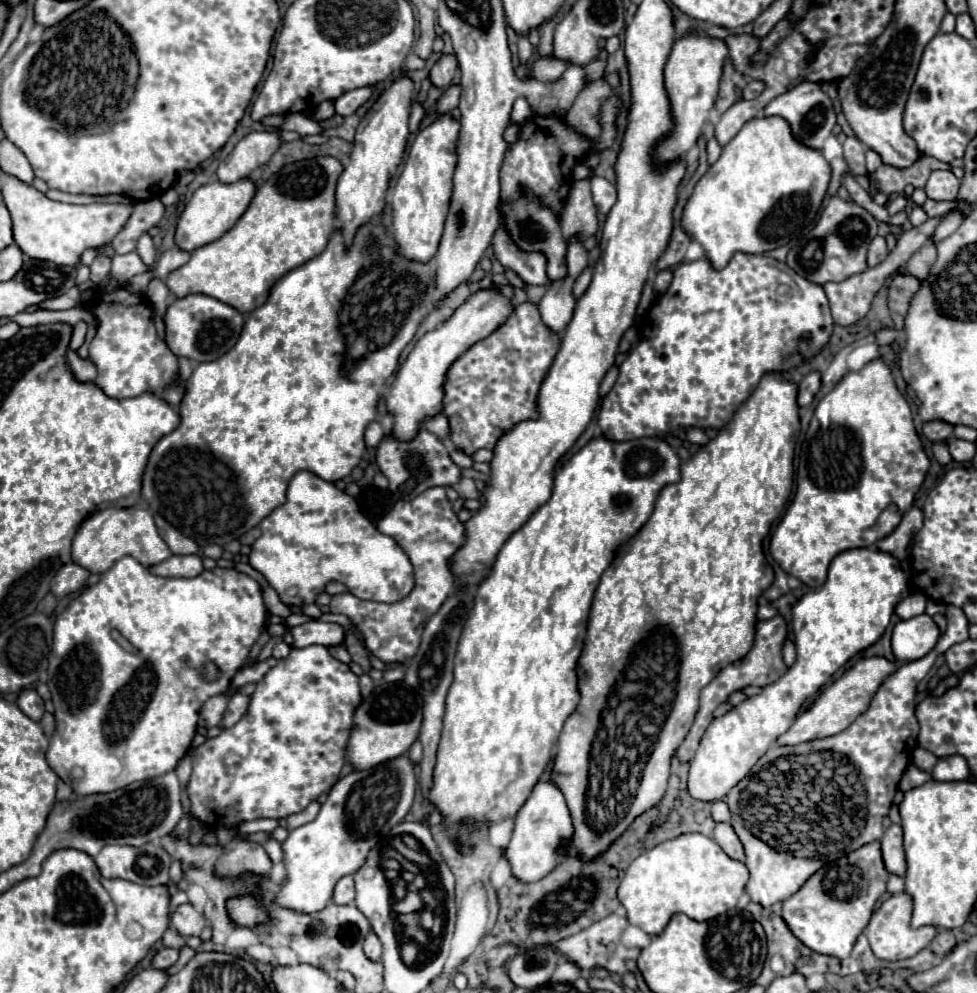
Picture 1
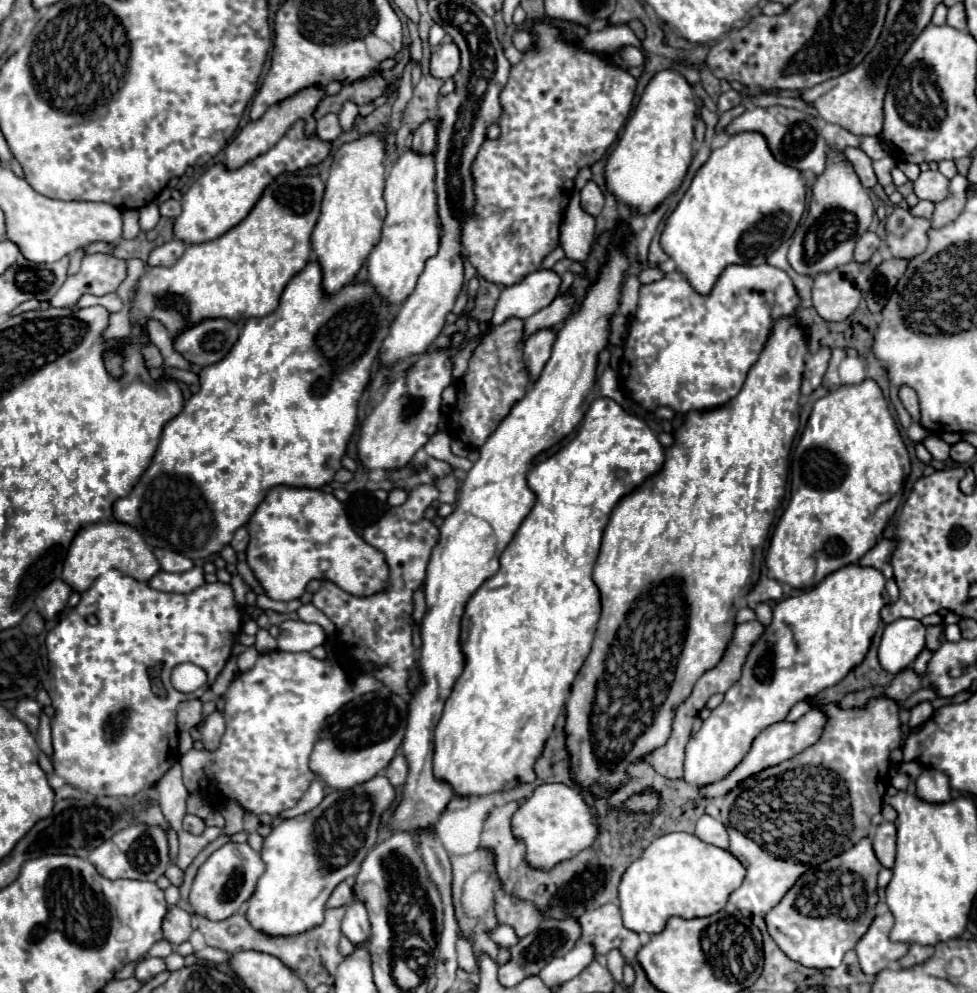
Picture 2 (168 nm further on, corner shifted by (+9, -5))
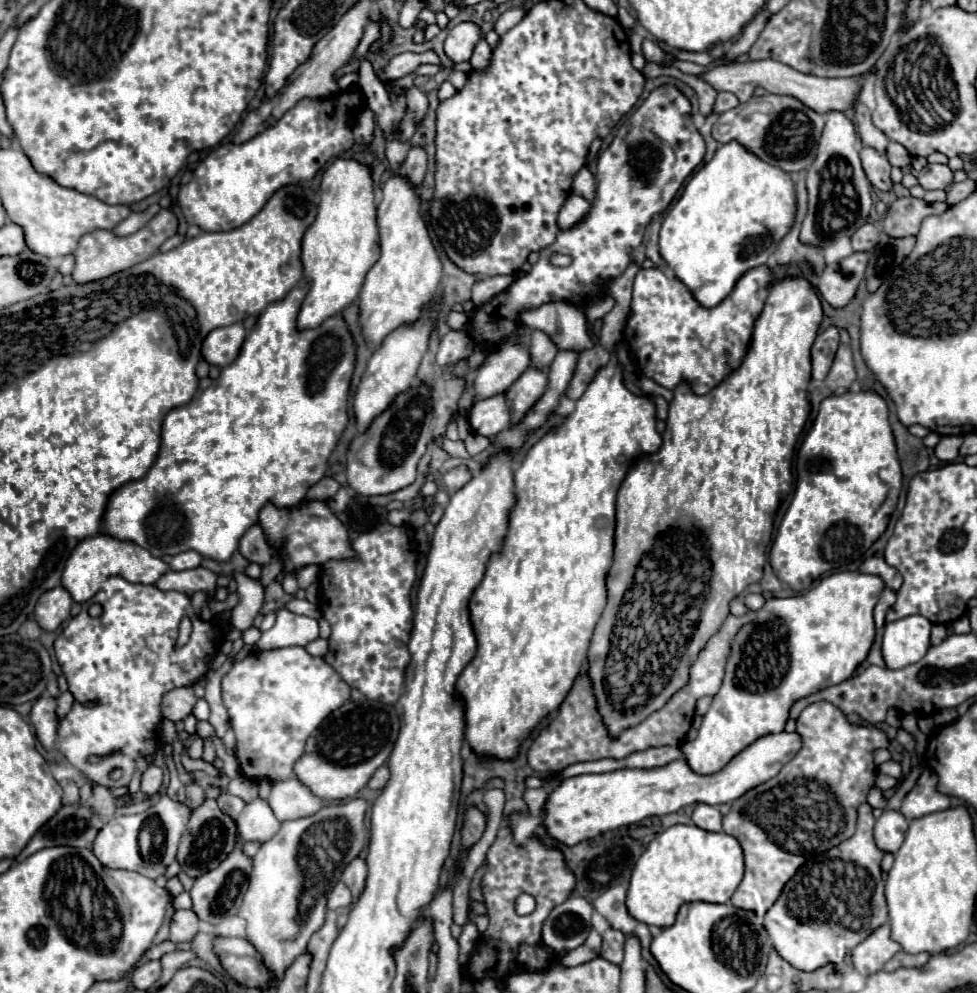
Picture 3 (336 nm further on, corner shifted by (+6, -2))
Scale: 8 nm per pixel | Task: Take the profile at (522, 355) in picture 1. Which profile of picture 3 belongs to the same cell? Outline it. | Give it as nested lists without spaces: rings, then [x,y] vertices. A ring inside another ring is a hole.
[[[495,395],[491,399],[473,403],[473,409],[469,413],[471,429],[489,439],[493,439],[497,433],[507,429],[509,419],[511,419],[511,415],[507,411],[503,395]]]

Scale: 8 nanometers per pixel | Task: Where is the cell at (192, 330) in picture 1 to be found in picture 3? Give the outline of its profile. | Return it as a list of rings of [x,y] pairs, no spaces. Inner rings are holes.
[[[239,323],[227,325],[227,327],[217,327],[203,341],[203,357],[211,365],[227,367],[229,363],[233,363],[237,359],[243,339],[245,339],[245,329]]]

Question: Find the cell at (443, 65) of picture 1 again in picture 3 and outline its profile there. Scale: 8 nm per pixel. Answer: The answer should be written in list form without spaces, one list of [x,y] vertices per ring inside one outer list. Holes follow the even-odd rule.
[[[459,23],[455,25],[445,39],[445,53],[453,63],[469,61],[473,47],[481,39],[481,27],[477,23]]]

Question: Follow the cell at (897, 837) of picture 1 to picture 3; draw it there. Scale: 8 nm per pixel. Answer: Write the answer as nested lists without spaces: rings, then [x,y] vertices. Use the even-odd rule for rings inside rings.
[[[885,809],[883,815],[875,823],[875,843],[877,843],[877,847],[881,851],[897,853],[897,849],[901,847],[901,843],[905,839],[907,827],[909,827],[909,823],[899,811]]]

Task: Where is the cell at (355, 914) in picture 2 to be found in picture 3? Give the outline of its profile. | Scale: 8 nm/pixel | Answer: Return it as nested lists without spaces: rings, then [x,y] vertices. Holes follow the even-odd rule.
[[[355,857],[343,871],[341,875],[341,881],[349,887],[349,891],[353,893],[353,899],[357,899],[363,891],[363,883],[365,883],[365,877],[367,877],[367,865],[365,865],[365,859],[363,857]]]

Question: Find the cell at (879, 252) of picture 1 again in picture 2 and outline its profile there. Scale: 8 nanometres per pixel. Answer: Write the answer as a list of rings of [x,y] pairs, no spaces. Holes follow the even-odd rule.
[[[866,232],[860,236],[860,240],[856,242],[856,250],[854,250],[854,260],[856,262],[868,262],[870,256],[878,250],[880,246],[880,238],[874,232]]]

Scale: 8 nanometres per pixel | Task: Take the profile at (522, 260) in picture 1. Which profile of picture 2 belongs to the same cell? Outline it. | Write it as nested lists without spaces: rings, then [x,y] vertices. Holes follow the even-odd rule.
[[[536,24],[532,36],[534,36],[538,48],[534,52],[524,52],[522,62],[518,66],[512,66],[508,84],[504,86],[504,90],[500,94],[500,102],[502,102],[502,110],[504,110],[502,118],[498,122],[500,138],[498,140],[486,140],[484,146],[480,148],[480,154],[476,156],[476,162],[472,164],[472,176],[474,176],[474,182],[476,182],[476,208],[474,208],[474,216],[468,218],[462,226],[464,252],[466,252],[468,260],[472,262],[472,266],[478,270],[478,276],[486,278],[488,282],[502,284],[502,286],[520,284],[528,274],[532,274],[534,270],[540,270],[542,260],[558,246],[558,232],[560,232],[560,224],[562,224],[564,212],[568,208],[570,196],[574,192],[574,178],[576,178],[576,174],[582,166],[596,164],[606,154],[606,150],[614,144],[620,128],[626,124],[626,118],[630,114],[632,96],[634,96],[634,88],[636,88],[636,78],[632,78],[624,70],[610,64],[610,60],[606,56],[600,58],[598,54],[590,54],[590,52],[584,52],[584,50],[578,50],[574,44],[568,44],[566,40],[560,38],[556,28],[552,28],[548,24]]]

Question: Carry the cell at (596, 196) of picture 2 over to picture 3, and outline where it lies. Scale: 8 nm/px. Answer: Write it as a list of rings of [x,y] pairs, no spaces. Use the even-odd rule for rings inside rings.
[[[583,167],[575,177],[573,177],[573,185],[571,185],[571,193],[585,197],[587,201],[591,201],[595,197],[595,179],[591,175],[591,171],[587,167]]]

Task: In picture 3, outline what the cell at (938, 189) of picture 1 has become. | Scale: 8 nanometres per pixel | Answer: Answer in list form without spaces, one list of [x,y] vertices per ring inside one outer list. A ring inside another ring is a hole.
[[[929,163],[917,173],[917,179],[923,189],[947,189],[953,183],[953,171],[947,165]]]

